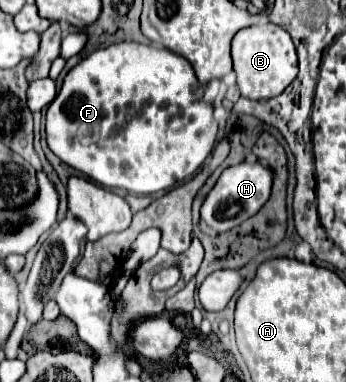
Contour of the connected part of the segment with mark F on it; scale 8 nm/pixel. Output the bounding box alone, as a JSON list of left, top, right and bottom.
[45,42,219,194]

